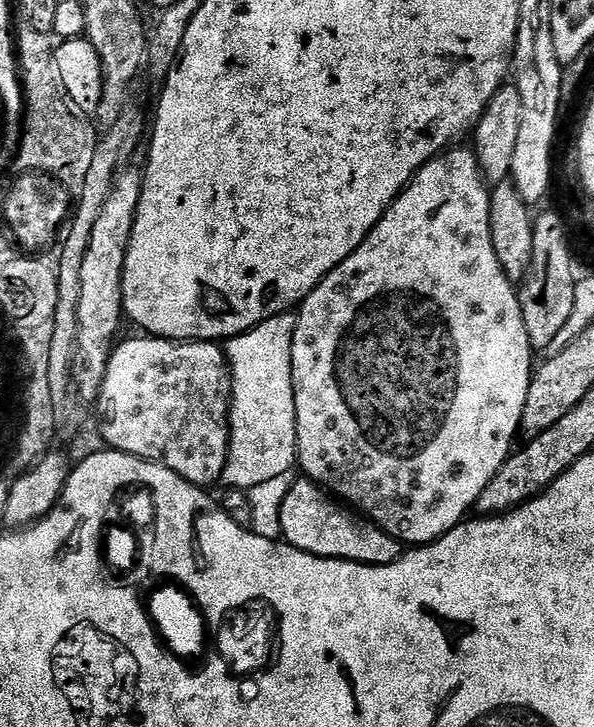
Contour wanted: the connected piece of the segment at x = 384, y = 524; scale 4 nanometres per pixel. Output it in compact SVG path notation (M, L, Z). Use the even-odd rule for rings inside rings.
M452 146L452 147L449 147L449 148L448 148L448 149L447 149L447 151L445 151L445 152L444 152L444 153L443 153L443 154L441 154L441 155L439 155L439 156L436 156L436 157L434 157L434 159L433 159L433 160L432 160L432 161L431 161L431 162L430 162L430 163L429 163L429 164L424 164L424 165L422 165L422 167L421 167L421 168L419 168L419 170L418 170L418 171L416 171L416 175L415 175L415 176L413 176L413 178L412 178L412 181L410 181L410 183L408 183L408 184L407 184L407 186L406 186L406 187L404 187L404 191L403 191L403 192L401 192L401 193L400 193L400 195L399 195L399 196L397 196L397 198L396 198L396 201L395 201L395 202L393 202L393 203L392 203L392 205L391 205L391 206L390 206L390 207L389 207L389 208L388 208L388 209L387 209L387 210L386 210L386 211L385 211L385 212L384 212L384 213L383 213L383 214L382 214L382 218L381 218L381 219L380 219L380 221L379 221L379 222L377 222L377 224L375 224L375 226L374 226L374 227L372 227L372 229L371 229L371 230L370 230L370 234L369 234L369 235L368 235L368 237L367 237L367 238L366 238L366 239L365 239L365 240L364 240L364 241L362 241L362 243L360 243L360 245L359 245L359 246L358 246L358 250L354 250L354 254L350 254L350 258L346 258L346 259L345 259L345 260L344 260L344 261L342 261L342 263L340 263L340 264L339 264L339 266L338 266L338 267L336 267L336 269L335 269L335 270L333 270L333 271L332 271L332 272L331 272L331 274L330 274L330 275L328 275L328 276L327 276L327 278L325 278L325 279L324 279L324 281L322 281L322 282L321 282L321 284L320 284L320 285L319 285L319 286L318 286L318 287L317 287L317 288L316 288L316 289L315 289L315 290L313 290L313 292L311 292L311 293L310 293L310 294L309 294L309 296L307 296L307 298L305 298L305 300L304 300L304 301L302 301L302 302L301 302L301 304L299 304L299 305L298 305L298 311L297 311L297 312L296 312L296 313L295 313L295 317L296 317L296 329L295 329L295 330L294 330L294 346L293 346L293 347L292 347L292 389L293 389L293 390L294 390L294 410L295 410L295 411L296 411L296 458L297 458L297 461L298 461L298 468L299 468L299 471L301 471L301 470L302 470L302 471L304 471L304 472L301 472L301 473L303 473L303 475L304 475L304 476L305 476L305 477L307 477L307 479L309 479L309 480L311 480L311 481L312 481L312 483L313 483L313 484L318 484L318 485L320 485L320 487L321 487L321 488L323 488L323 489L325 489L325 490L327 490L327 491L328 491L328 492L329 492L329 493L331 493L331 495L332 495L332 496L333 496L333 497L336 497L336 498L339 498L339 499L340 499L340 500L341 500L341 501L343 501L343 503L344 503L344 504L345 504L345 505L348 505L348 506L351 506L351 507L352 507L352 508L353 508L353 509L355 509L355 511L356 511L356 512L357 512L357 513L359 513L359 515L361 515L361 516L363 516L363 517L365 517L365 518L367 518L367 519L369 519L369 520L371 520L371 521L372 521L372 523L374 523L374 524L377 524L377 526L379 526L379 528L381 528L381 530L382 530L382 531L384 531L384 532L385 532L385 533L386 533L386 534L390 534L390 535L391 535L391 536L392 536L392 537L393 537L393 538L395 538L395 540L399 540L399 541L400 541L400 543L401 543L401 545L404 545L404 546L423 546L423 545L425 545L425 544L430 544L430 543L432 543L432 541L433 541L433 540L438 540L438 539L440 539L440 537L442 537L442 536L445 536L445 535L446 535L446 533L447 533L447 532L449 532L449 531L450 531L450 529L451 529L451 528L455 528L455 527L456 527L456 525L457 525L457 524L459 524L459 523L461 523L461 521L463 521L463 520L464 520L464 519L465 519L465 517L467 517L467 516L468 516L468 515L469 515L469 513L471 513L471 512L472 512L472 511L473 511L473 508L474 508L474 505L475 505L475 502L476 502L476 500L477 500L477 499L478 499L478 498L479 498L479 496L480 496L480 495L481 495L481 494L482 494L482 490L486 490L486 486L487 486L487 485L488 485L488 483L489 483L489 482L490 482L490 478L494 478L494 474L498 474L498 470L499 470L499 469L500 469L500 467L502 467L502 465L503 465L503 464L504 464L504 463L505 463L505 462L507 462L507 461L508 461L508 458L509 458L509 456L511 456L511 455L512 455L512 453L513 453L513 451L514 451L514 443L513 443L513 444L512 444L512 439L514 439L514 438L515 438L515 436L516 436L516 432L517 432L517 436L518 436L518 431L519 431L519 430L520 430L520 429L521 429L521 427L520 427L520 418L521 418L521 416L522 416L522 410L523 410L523 409L524 409L524 406L525 406L525 404L526 404L526 394L527 394L527 393L528 393L528 391L529 391L529 390L530 390L530 382L531 382L531 381L532 381L532 373L533 373L533 371L534 371L534 363L533 363L533 364L532 364L532 355L534 355L534 349L533 349L533 347L532 347L532 343L531 343L531 342L530 342L530 338L529 338L529 337L528 337L528 335L527 335L527 334L526 334L526 322L522 322L522 314L521 314L521 313L520 313L520 297L519 297L519 295L518 295L518 292L517 292L517 289L516 289L516 288L515 288L515 287L514 287L514 284L513 284L513 281L511 281L511 280L509 280L509 279L508 279L508 276L507 276L507 275L505 275L505 273L504 273L504 271L503 271L503 270L502 270L502 268L501 268L501 266L500 266L500 263L499 263L499 262L498 262L498 258L497 258L497 255L496 255L496 254L494 254L494 244L493 244L493 242L492 242L492 235L491 235L491 234L490 234L490 228L489 228L489 222L488 222L488 198L489 198L489 195L490 195L490 188L489 188L489 185L488 185L488 184L487 184L487 183L486 183L486 181L485 181L485 179L484 179L484 177L483 177L483 176L481 176L481 174L480 174L480 169L479 169L479 168L477 168L477 167L476 167L476 154L475 154L475 152L473 152L473 151L472 151L472 149L471 149L471 147L468 147L468 146L464 146L464 148L460 148L460 147L461 147L461 146Z

